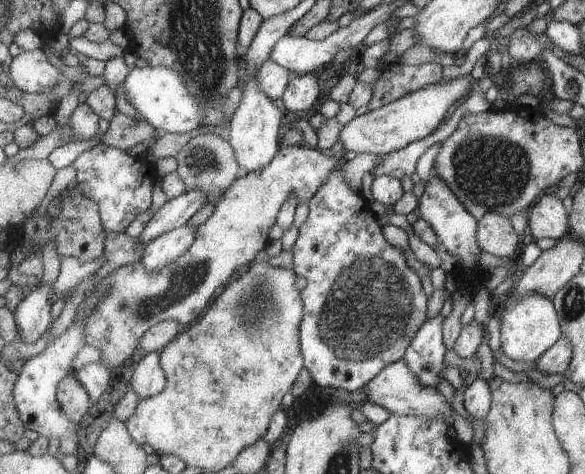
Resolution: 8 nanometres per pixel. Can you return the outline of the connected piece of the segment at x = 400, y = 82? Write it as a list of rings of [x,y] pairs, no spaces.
[[[397,63],[382,70],[381,77],[374,83],[374,99],[368,109],[377,110],[390,102],[406,97],[418,90],[443,81],[444,67],[437,63],[419,66]]]

